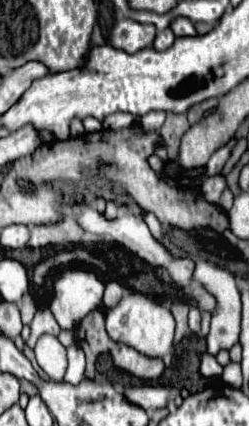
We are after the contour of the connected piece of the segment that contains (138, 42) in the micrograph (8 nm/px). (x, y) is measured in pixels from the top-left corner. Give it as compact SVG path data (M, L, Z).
M119 16L113 24L109 44L117 50L125 50L125 52L133 54L133 52L139 52L139 50L151 46L155 34L157 34L157 30L153 24L139 24L135 20Z

